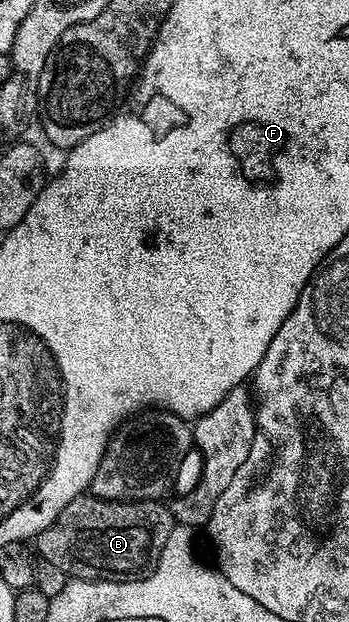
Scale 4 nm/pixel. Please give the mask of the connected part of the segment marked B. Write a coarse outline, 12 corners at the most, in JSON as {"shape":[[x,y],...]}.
{"shape":[[73,500],[36,552],[79,580],[138,578],[175,526],[157,500]]}

